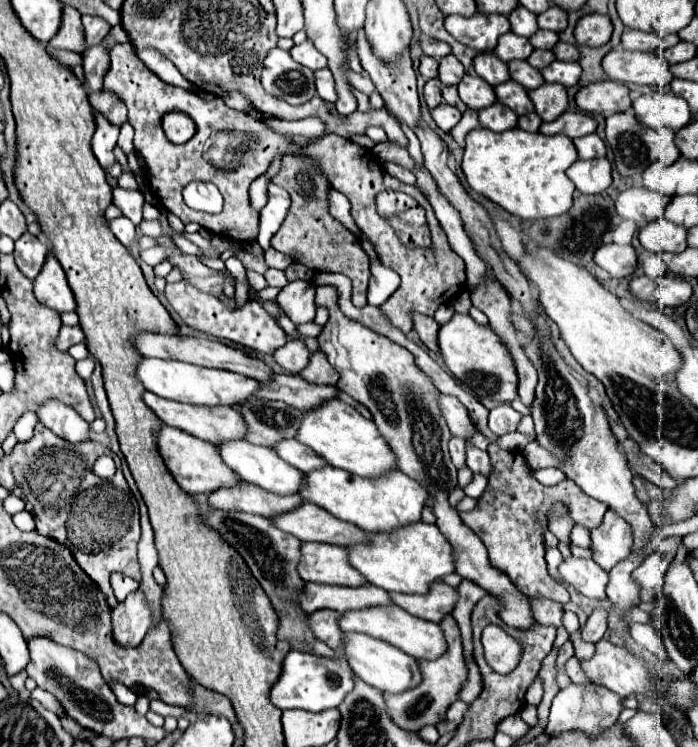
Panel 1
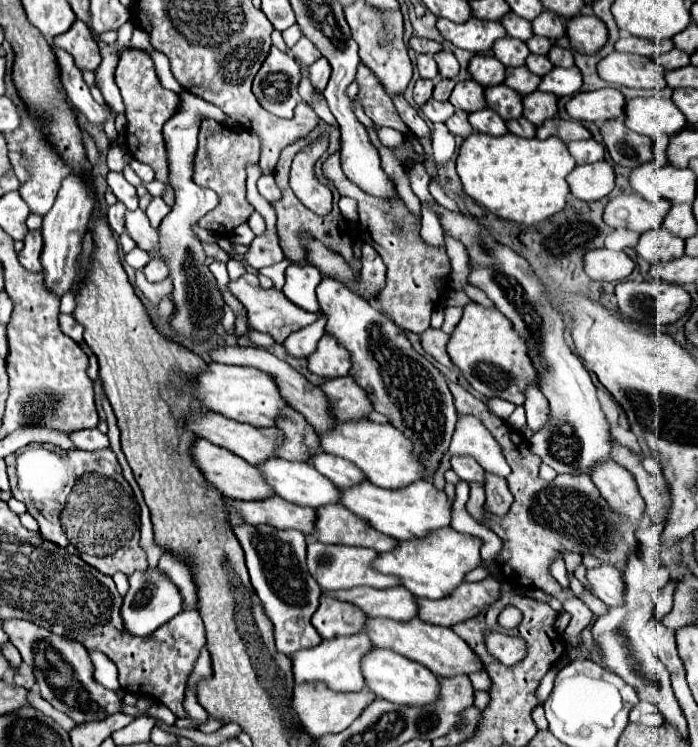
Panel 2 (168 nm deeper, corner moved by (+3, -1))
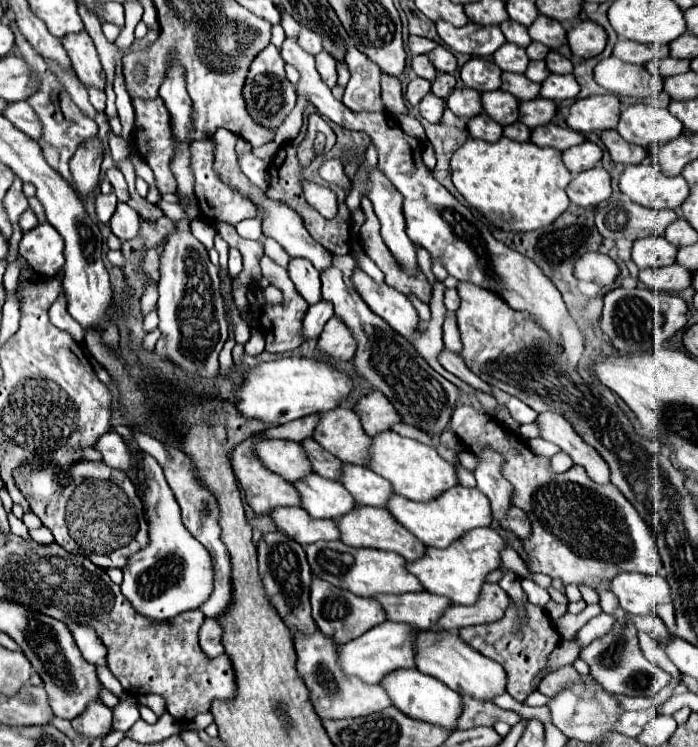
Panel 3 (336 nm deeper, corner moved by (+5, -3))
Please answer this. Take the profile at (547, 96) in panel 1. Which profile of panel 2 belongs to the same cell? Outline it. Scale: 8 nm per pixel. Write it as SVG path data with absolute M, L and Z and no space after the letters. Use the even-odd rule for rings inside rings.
M534 91L530 95L522 97L524 103L524 117L532 121L536 127L542 125L546 119L554 117L558 107L558 97L554 93L544 93L544 91Z

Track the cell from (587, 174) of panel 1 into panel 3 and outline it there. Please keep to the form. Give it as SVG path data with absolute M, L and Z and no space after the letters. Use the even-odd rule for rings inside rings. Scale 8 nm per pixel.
M602 167L582 171L570 181L566 193L568 193L570 201L578 207L598 205L598 203L606 201L612 195L610 175Z

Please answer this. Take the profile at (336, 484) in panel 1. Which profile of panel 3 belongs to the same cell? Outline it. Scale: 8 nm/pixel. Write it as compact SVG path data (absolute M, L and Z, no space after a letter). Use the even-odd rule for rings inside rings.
M462 485L452 487L450 491L442 493L434 501L410 501L402 495L394 495L386 509L394 515L394 519L404 525L410 533L414 533L424 545L428 547L448 547L468 531L476 527L490 527L492 523L492 513L490 513L490 501L486 499L484 493L478 489L466 489Z

